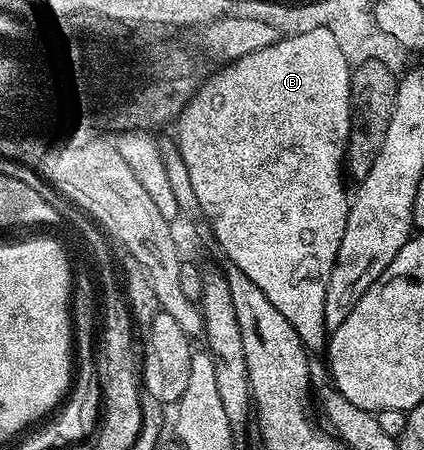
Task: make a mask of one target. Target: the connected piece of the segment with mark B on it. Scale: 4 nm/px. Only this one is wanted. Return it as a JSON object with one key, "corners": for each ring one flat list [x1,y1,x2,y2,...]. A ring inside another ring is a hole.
{"corners":[[328,28,309,30,308,33,297,33,295,36,281,36,274,44,255,52,241,56,233,62,215,70,201,88,191,97,191,101,182,111,176,122,178,129,178,151,182,154,182,163,186,166,186,175,190,178,190,191,198,202,200,210,206,214,210,222,210,231,216,242,222,246,222,251,229,263,236,265,248,281,256,281,256,285,284,313,288,325,296,329,300,341,311,352,327,346,328,328,324,321,324,297,328,289,330,274,338,261,340,241,344,237,344,229,350,212,350,199,346,187,342,184,346,147,349,141,349,107,350,107,350,74,352,64,340,51,339,42]]}

